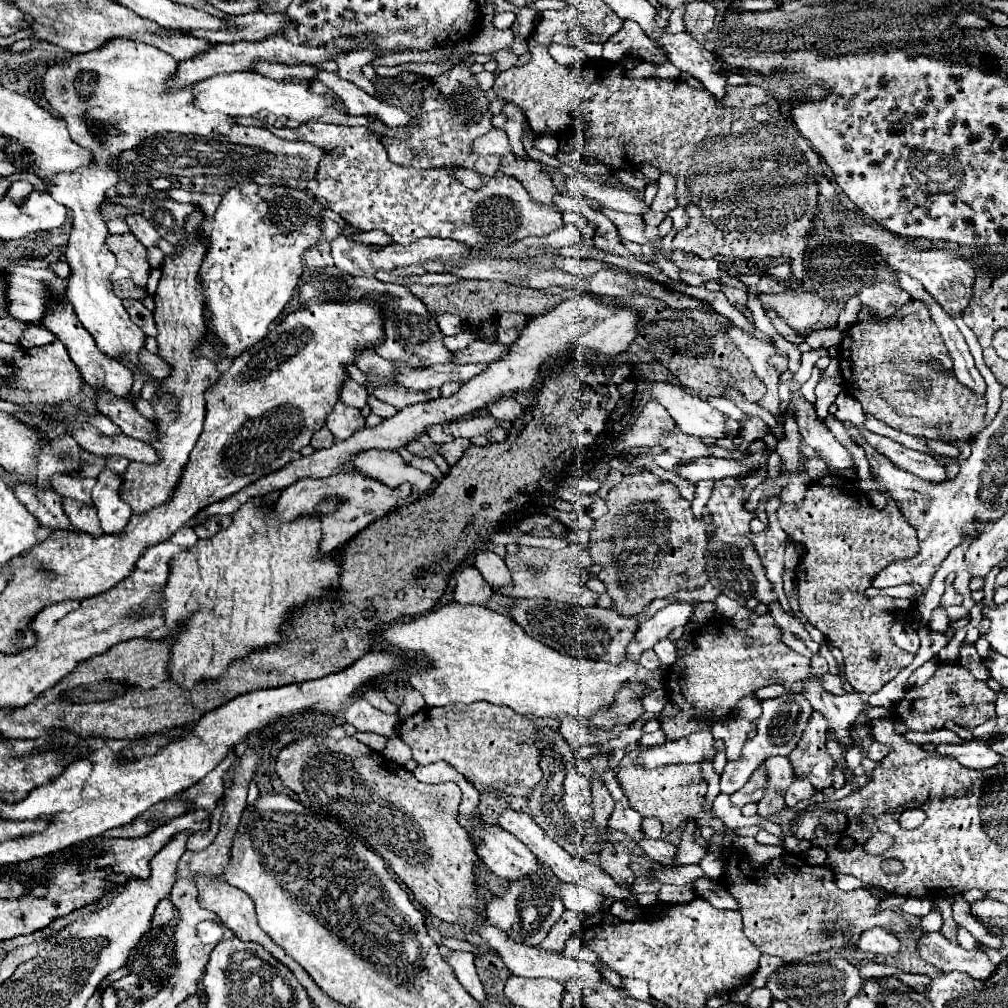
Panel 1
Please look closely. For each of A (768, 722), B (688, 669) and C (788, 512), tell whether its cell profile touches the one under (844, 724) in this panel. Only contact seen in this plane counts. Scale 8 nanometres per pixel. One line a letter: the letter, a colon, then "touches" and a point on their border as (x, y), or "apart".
A: touches (809, 702)
B: touches (808, 678)
C: touches (860, 692)

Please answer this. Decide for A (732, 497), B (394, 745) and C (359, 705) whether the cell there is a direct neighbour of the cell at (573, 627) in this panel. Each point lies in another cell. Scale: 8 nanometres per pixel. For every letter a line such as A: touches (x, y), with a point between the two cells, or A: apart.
A: touches (714, 587)
B: apart
C: apart

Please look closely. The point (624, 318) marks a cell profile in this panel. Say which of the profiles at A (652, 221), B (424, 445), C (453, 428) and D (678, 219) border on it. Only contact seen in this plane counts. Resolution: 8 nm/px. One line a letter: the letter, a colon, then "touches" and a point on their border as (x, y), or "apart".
A: apart
B: touches (414, 439)
C: touches (459, 418)
D: apart

